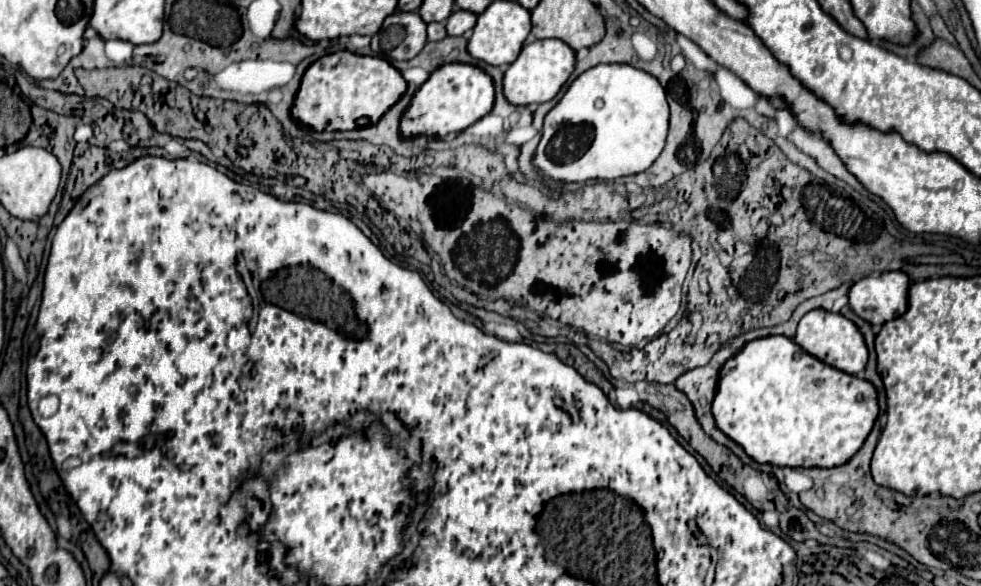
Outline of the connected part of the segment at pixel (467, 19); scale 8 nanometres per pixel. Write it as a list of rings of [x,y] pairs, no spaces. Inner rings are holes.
[[[453,11],[451,17],[447,19],[447,33],[449,35],[463,35],[465,31],[473,29],[477,23],[477,15],[471,11]]]

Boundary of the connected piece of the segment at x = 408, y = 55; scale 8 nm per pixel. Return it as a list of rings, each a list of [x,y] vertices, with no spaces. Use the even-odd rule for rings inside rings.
[[[395,11],[383,21],[383,27],[373,35],[371,49],[385,59],[413,59],[427,43],[427,23],[417,11]]]

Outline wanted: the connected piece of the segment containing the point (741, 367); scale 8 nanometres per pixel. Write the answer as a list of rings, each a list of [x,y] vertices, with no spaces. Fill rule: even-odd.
[[[771,335],[747,343],[723,365],[713,415],[717,427],[757,463],[779,467],[837,467],[847,463],[861,449],[861,443],[865,443],[879,415],[879,401],[871,381],[829,367],[783,335]]]

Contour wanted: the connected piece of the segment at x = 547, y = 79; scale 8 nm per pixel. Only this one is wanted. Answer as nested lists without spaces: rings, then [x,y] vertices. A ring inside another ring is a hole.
[[[537,39],[527,43],[515,63],[509,65],[503,79],[503,93],[513,105],[545,103],[557,97],[575,69],[575,51],[561,39]]]

